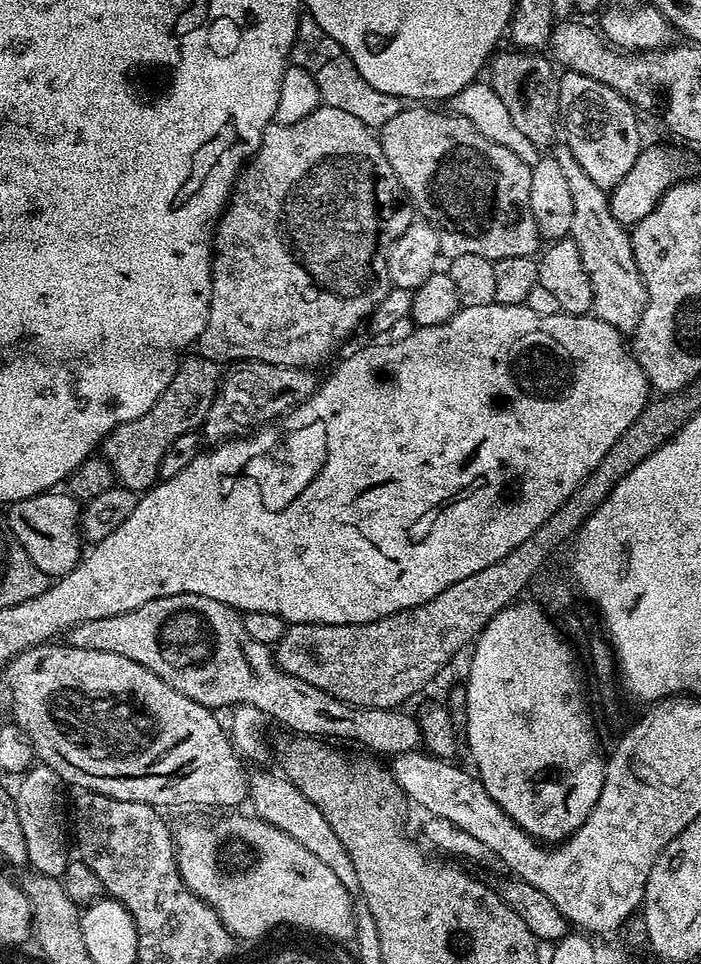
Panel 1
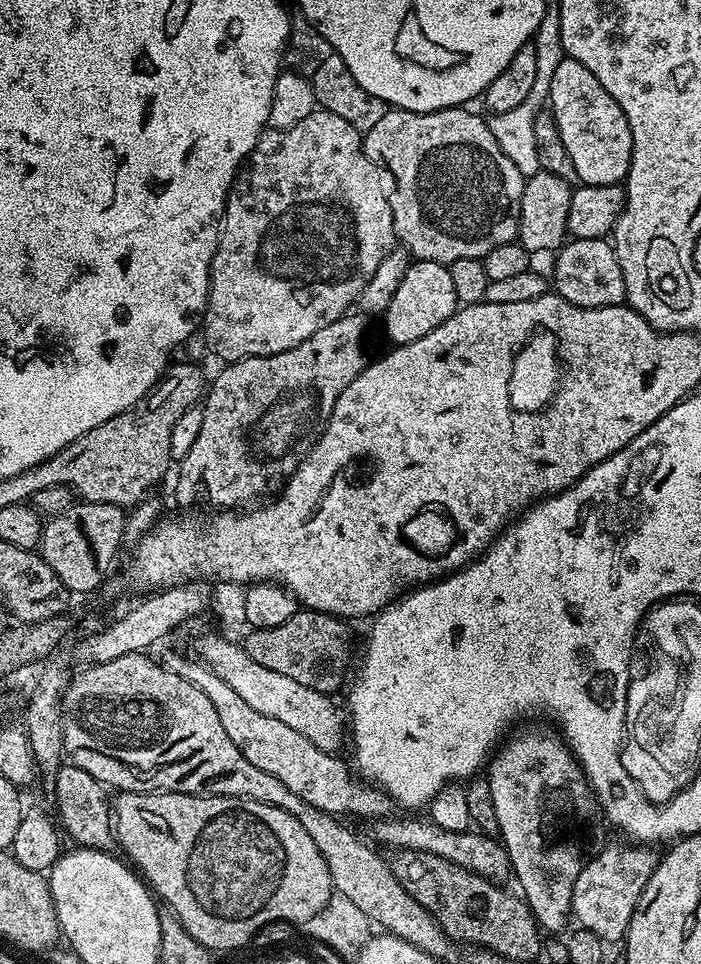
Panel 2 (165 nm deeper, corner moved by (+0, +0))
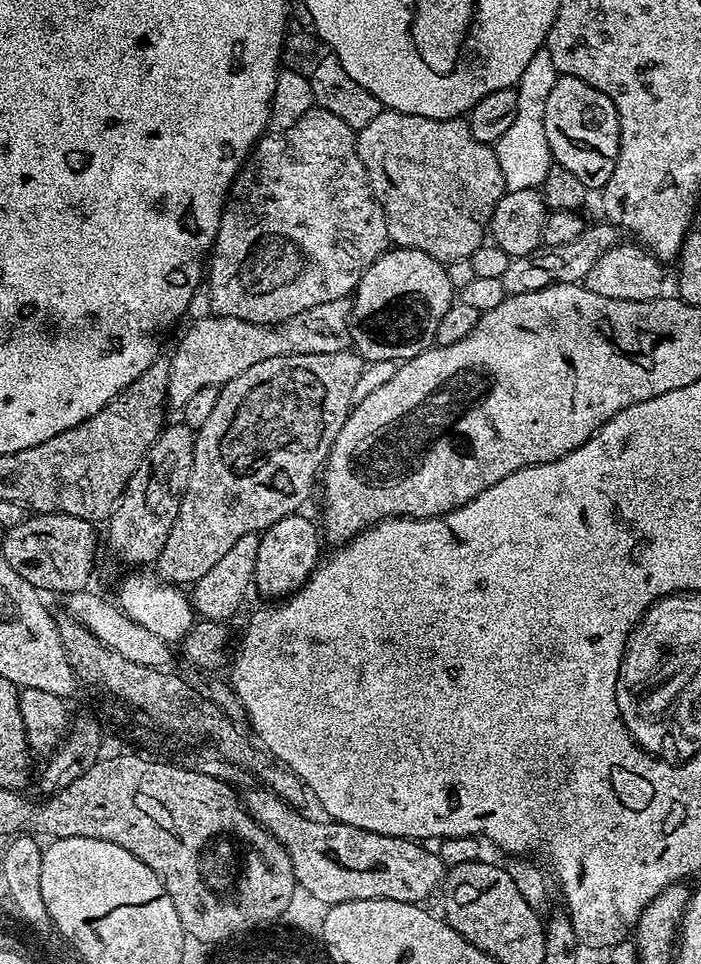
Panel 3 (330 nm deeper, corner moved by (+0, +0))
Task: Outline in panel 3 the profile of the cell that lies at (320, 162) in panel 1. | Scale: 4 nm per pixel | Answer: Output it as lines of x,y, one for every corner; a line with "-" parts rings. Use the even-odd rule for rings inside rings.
314,106
306,114
302,114
302,118
298,118
298,122
290,126
290,130
265,134
256,141
256,147
249,152
247,160
240,165
240,171
232,179
232,187
228,189
228,198
224,201
224,212
220,215
216,241
212,244
210,259
206,264
206,291
215,315
244,319
248,323
281,324
286,318
294,318
294,314
302,314
302,310
310,310
310,306
322,306
322,302
334,302
334,298
348,298
355,293
362,274
366,274
368,267
390,247
384,208
372,195
362,158
358,158
356,138
357,133
346,126
342,118

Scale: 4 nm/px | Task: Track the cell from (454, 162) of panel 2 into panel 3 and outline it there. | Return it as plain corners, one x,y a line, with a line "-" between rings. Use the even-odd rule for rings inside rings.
382,110
378,114
378,118
374,118
374,122
370,122
370,126
359,129
356,138
356,149
358,150
358,158
362,158
362,166
368,175
372,195
384,208
384,217
388,223
388,238
395,247
417,248
422,250
422,254
430,254
430,258
447,262
449,260
467,260
474,254
474,250
478,250
480,244
485,243
486,233
489,231
492,222
492,215
498,206
498,202
503,198
506,189
502,178
502,170
498,166
495,147
491,144
478,142
478,138
474,138
474,134
468,128
467,119
435,120
434,118
415,116
405,112

